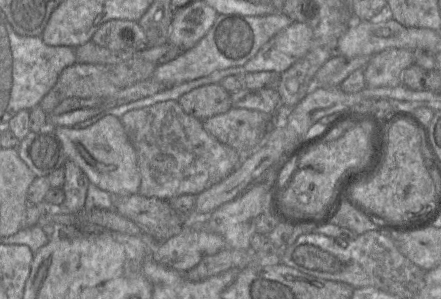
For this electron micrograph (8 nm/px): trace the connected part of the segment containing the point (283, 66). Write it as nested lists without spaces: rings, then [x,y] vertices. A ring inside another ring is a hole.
[[[292,22],[264,44],[243,68],[245,72],[272,71],[281,74],[308,53],[312,38],[311,27]]]

